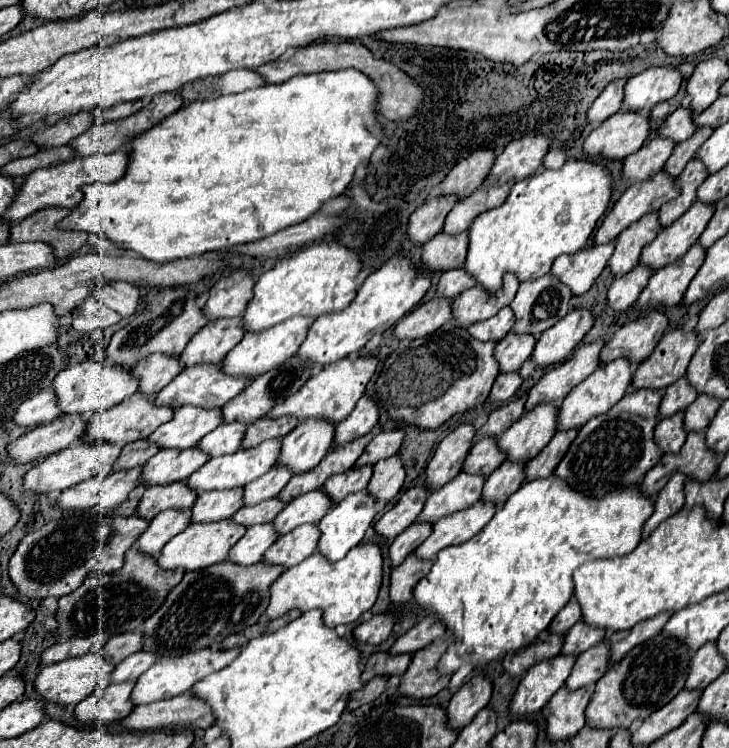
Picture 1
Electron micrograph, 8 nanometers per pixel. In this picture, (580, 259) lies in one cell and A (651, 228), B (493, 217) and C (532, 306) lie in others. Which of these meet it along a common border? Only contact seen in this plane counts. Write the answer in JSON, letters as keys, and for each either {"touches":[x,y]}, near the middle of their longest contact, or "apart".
{"A":{"touches":[611,255]},"B":{"touches":[564,254]},"C":{"touches":[563,283]}}

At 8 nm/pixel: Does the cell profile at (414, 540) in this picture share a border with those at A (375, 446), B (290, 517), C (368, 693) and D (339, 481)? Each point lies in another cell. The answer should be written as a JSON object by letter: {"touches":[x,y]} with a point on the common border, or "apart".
{"A":"apart","B":"apart","C":"apart","D":"apart"}

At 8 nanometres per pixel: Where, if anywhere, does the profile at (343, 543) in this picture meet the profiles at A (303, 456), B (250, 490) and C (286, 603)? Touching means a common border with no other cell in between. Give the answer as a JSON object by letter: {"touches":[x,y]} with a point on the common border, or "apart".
{"A":"apart","B":"apart","C":{"touches":[333,559]}}

